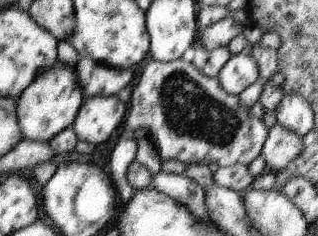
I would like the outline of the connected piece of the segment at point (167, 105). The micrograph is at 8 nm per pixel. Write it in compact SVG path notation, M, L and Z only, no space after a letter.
M182 58L166 63L151 60L140 73L140 79L131 92L128 108L129 116L124 123L126 129L134 132L146 129L162 161L176 159L186 166L190 164L208 166L210 163L217 163L219 167L234 163L250 165L261 155L268 135L268 127L264 125L264 120L254 117L248 107L242 105L239 96L226 93L217 77L204 75L192 62L186 62Z

